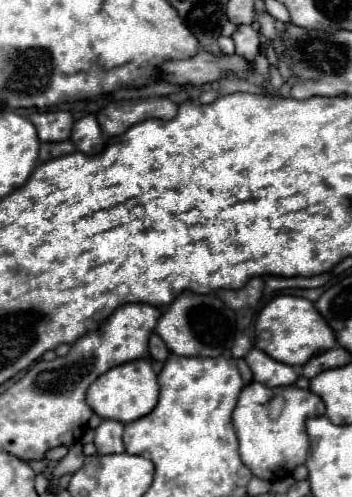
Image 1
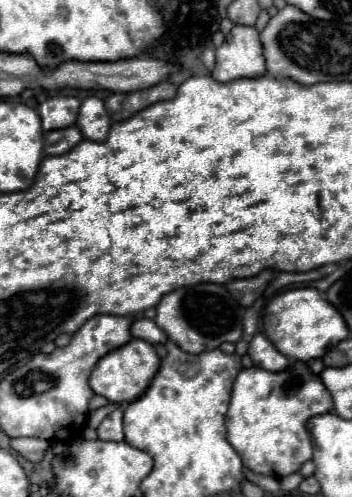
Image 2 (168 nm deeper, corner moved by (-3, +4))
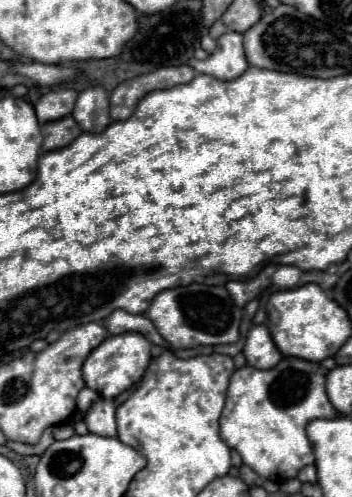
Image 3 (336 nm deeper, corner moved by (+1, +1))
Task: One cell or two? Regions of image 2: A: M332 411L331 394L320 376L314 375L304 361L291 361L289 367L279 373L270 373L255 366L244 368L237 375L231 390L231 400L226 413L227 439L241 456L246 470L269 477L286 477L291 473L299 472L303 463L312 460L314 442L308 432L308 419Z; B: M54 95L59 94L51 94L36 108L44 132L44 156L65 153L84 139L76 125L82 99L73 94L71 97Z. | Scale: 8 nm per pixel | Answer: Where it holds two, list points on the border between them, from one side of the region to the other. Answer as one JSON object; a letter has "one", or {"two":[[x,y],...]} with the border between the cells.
{"A":"one","B":{"two":[[75,124],[59,128],[44,133]]}}

